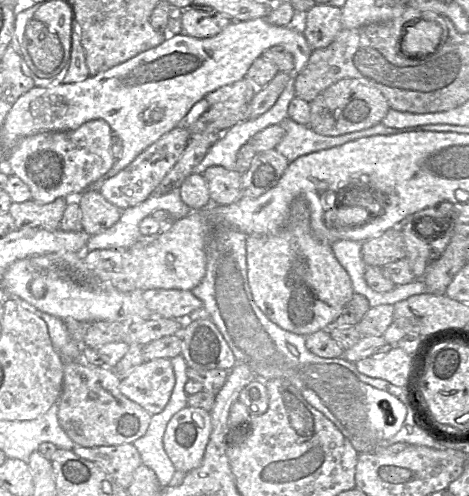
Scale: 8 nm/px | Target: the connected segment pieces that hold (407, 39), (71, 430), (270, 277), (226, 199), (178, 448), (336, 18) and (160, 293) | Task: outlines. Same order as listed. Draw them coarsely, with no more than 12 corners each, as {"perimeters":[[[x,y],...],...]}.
{"perimeters":[[[419,20],[406,28],[404,56],[422,59],[435,52],[441,27]],[[65,361],[58,419],[77,446],[133,444],[152,415],[104,365]],[[303,198],[278,233],[247,237],[249,287],[308,336],[354,294]],[[221,166],[203,173],[211,203],[241,197],[241,173]],[[187,405],[169,420],[163,443],[176,470],[201,464],[210,412]],[[317,4],[302,33],[312,50],[330,45],[342,29],[341,8]],[[190,290],[143,292],[153,314],[187,320],[203,307]]]}

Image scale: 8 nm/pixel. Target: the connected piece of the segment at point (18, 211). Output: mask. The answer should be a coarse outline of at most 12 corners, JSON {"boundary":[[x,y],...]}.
{"boundary":[[70,199],[12,202],[17,228],[59,229]]}

